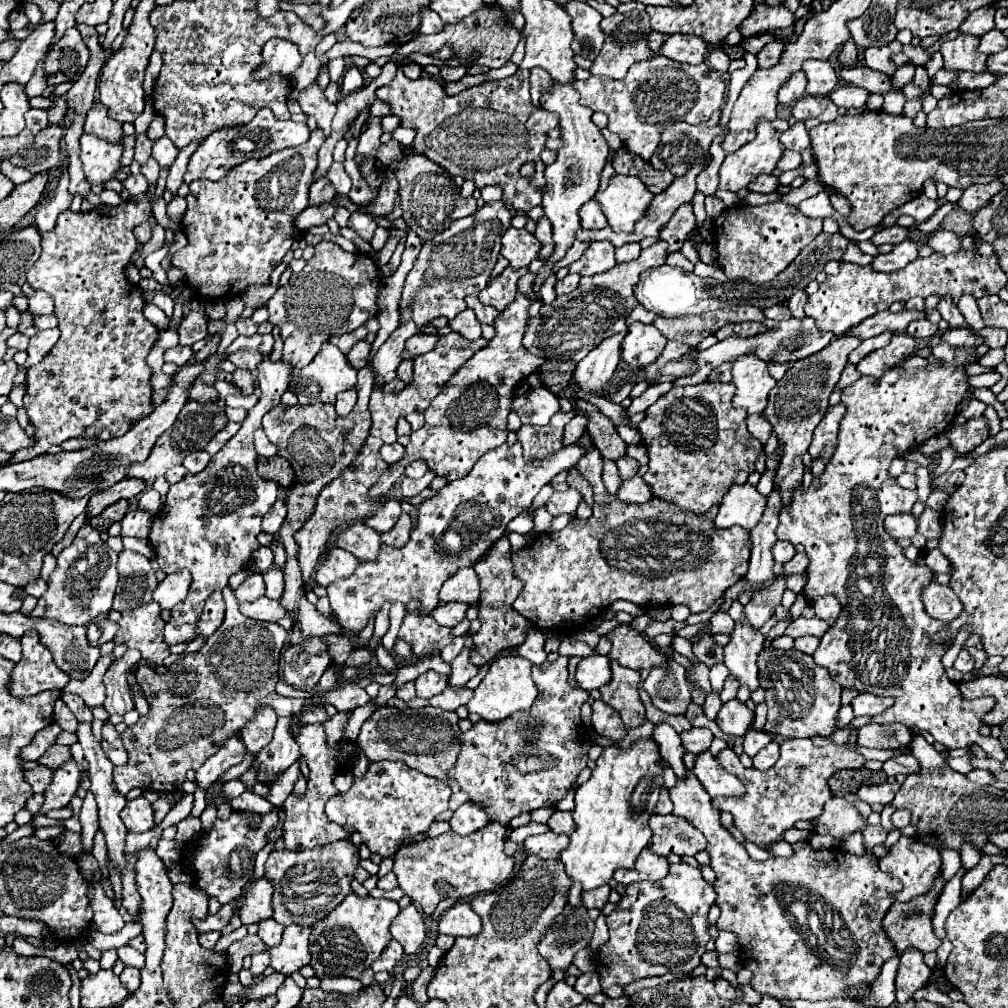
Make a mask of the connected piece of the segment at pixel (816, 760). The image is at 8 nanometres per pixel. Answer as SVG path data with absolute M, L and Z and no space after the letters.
M809 738L785 740L779 748L779 754L779 760L769 770L745 768L731 748L723 750L717 758L727 772L735 774L745 784L747 794L743 798L715 798L713 806L717 810L731 812L735 828L759 848L783 840L783 832L787 828L793 828L797 820L811 820L813 816L819 816L825 800L833 796L827 786L827 780L837 770L859 769L865 765L865 758L847 746L829 744L817 748Z

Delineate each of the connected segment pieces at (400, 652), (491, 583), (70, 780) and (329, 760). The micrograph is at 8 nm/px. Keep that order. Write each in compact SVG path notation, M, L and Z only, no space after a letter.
M397 640L397 644L395 644L395 654L397 654L397 658L399 660L403 660L403 662L415 662L415 654L411 652L411 648L409 648L409 644L407 642L403 642L403 640Z
M499 538L489 550L487 556L475 564L475 572L481 580L481 600L479 600L479 620L481 630L473 634L473 652L471 662L475 666L483 666L491 662L501 650L519 646L525 640L527 630L531 628L529 620L519 616L513 610L513 600L523 588L523 582L515 578L513 574L513 562L511 562L511 546L507 538Z
M69 758L61 768L53 772L51 784L45 788L45 804L41 806L41 814L47 814L53 808L63 808L71 802L79 786L79 766L73 758Z
M323 724L301 726L295 734L295 740L301 748L301 756L305 756L305 760L309 764L309 780L307 780L307 790L303 796L289 794L285 804L283 804L283 810L285 810L285 824L283 824L285 848L287 850L305 850L305 848L323 846L323 844L337 842L337 840L349 840L351 834L355 832L355 828L345 828L345 826L337 826L337 824L329 822L327 814L325 814L325 804L329 798L333 798L337 794L333 778L345 770L345 764L347 764L347 770L351 770L351 766L353 766L353 756L357 752L355 742L339 740L333 748L329 748Z

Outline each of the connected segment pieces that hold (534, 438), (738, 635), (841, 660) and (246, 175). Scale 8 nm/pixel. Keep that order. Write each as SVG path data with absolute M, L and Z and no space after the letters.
M559 410L547 426L533 428L533 425L522 425L521 428L517 430L517 438L519 438L519 442L523 444L525 458L535 460L535 458L543 458L543 456L549 456L549 454L561 450L565 424L567 424L575 414L577 414L575 410L571 410L571 412L561 412L561 410Z
M747 618L739 620L729 636L731 642L725 646L725 666L741 684L747 684L751 690L757 690L757 656L763 650L765 636L757 628L753 628Z
M975 348L953 350L953 362L933 360L925 366L925 370L913 376L907 376L901 366L895 366L891 368L891 372L885 372L879 378L861 376L857 382L841 390L841 402L845 404L847 412L839 424L837 448L829 458L823 474L815 476L807 490L803 490L803 486L797 486L793 490L791 502L781 508L777 538L791 544L801 544L811 560L807 568L805 598L813 602L819 596L833 594L843 606L841 616L825 632L819 648L813 654L815 664L827 668L831 678L843 688L895 698L895 704L883 714L871 718L871 722L903 722L905 726L915 726L921 732L931 734L937 742L949 748L979 744L989 757L1003 762L1005 750L1001 748L999 739L991 735L979 736L981 718L995 706L995 698L983 696L977 700L965 700L957 684L951 682L943 670L941 656L947 648L931 644L933 634L945 628L945 622L933 620L929 614L925 614L921 602L921 590L931 582L933 572L925 566L909 562L903 556L901 546L883 528L885 516L909 512L913 508L913 502L917 500L915 490L901 488L897 480L887 474L891 460L911 446L917 446L917 442L925 442L931 436L943 434L955 420L957 404L971 398L971 386L967 382L969 374L965 372L965 366L969 362L977 362L979 356Z
M315 128L307 144L271 152L267 158L245 160L217 182L195 180L189 184L189 194L185 198L187 210L181 220L181 228L187 236L187 246L177 250L171 260L173 266L185 272L185 282L189 286L199 290L199 282L205 282L205 298L223 298L237 294L251 284L269 284L271 272L293 244L293 220L309 204L309 186L317 168L317 152L323 140L325 136L321 128Z

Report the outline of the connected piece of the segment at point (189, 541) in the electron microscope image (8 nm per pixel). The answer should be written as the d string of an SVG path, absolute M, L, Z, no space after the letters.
M267 354L261 364L257 364L255 378L261 388L261 398L257 406L249 410L241 430L211 458L205 472L187 474L171 486L163 508L153 518L149 542L155 550L161 572L171 574L179 568L187 568L193 574L187 598L177 608L171 608L171 618L165 624L165 644L169 646L191 642L197 636L195 624L207 596L223 590L235 572L249 566L253 550L259 548L255 534L261 532L261 520L277 500L277 484L257 476L253 432L261 428L261 418L279 404L281 394L289 386L291 368L283 360L271 360L271 354Z

